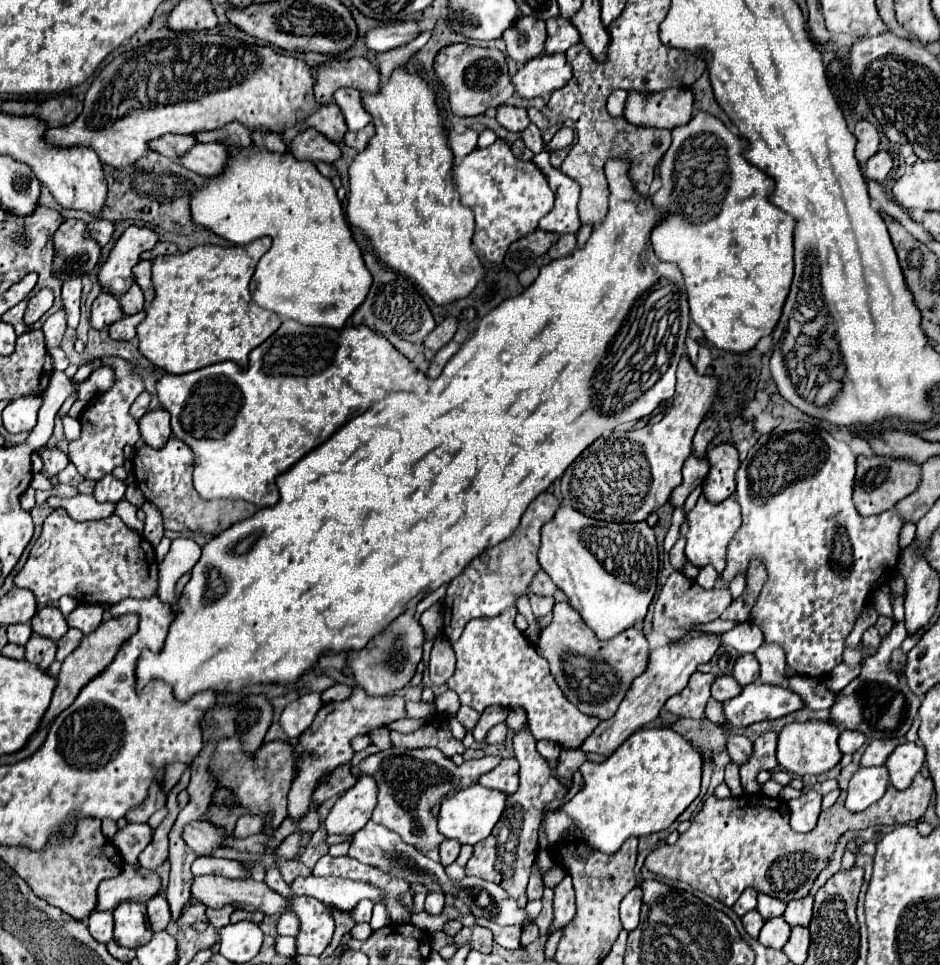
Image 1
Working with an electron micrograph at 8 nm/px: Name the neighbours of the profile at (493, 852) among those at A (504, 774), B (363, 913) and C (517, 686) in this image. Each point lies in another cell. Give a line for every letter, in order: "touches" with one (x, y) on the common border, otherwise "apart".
A: touches (518, 776)
B: apart
C: touches (531, 732)

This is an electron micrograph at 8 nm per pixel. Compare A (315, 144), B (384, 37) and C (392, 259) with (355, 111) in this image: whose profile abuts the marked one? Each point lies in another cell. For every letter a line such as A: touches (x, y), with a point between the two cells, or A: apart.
A: apart
B: apart
C: touches (365, 108)

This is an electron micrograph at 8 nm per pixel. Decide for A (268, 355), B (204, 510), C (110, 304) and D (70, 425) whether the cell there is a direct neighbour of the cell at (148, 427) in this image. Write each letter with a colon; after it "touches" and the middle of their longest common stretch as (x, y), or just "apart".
A: touches (169, 419)
B: touches (158, 447)
C: apart
D: apart

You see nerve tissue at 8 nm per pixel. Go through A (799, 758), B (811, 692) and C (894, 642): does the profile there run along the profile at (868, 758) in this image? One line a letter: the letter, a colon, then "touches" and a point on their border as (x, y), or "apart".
A: apart
B: apart
C: touches (888, 738)

